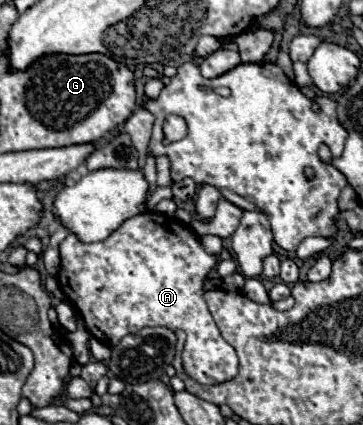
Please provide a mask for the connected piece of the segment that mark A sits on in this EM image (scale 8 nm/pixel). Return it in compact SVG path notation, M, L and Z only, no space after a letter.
M146 211L136 217L126 219L108 239L98 243L82 243L74 233L60 243L60 275L58 283L66 299L80 311L86 321L86 329L108 347L114 347L124 335L138 333L142 327L164 325L172 331L182 329L186 333L186 342L182 352L184 371L202 385L218 385L236 377L238 357L232 345L228 345L204 301L202 283L210 269L216 267L218 255L210 255L202 249L198 235L184 223L174 221L172 217Z

